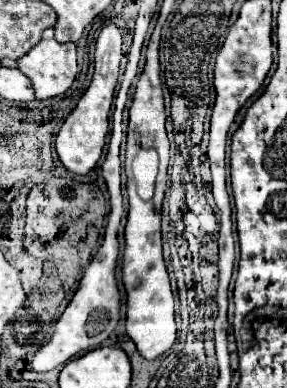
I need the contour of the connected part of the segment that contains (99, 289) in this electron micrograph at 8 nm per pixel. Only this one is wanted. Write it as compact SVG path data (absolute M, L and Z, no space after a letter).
M119 89L117 95L117 107L115 107L115 115L113 115L113 135L107 147L107 155L105 161L101 165L107 189L109 189L109 197L111 197L111 213L107 219L107 229L105 229L105 237L103 243L97 251L97 255L91 259L89 267L83 273L83 279L79 281L79 287L73 295L73 299L69 301L67 309L63 311L63 315L57 319L55 323L55 333L51 337L51 341L35 353L31 367L35 371L49 371L55 369L57 365L61 365L63 361L71 359L73 355L85 351L85 349L95 349L99 347L117 327L119 323L119 309L121 309L121 295L117 289L117 279L115 279L115 267L117 267L117 257L119 257L119 241L117 241L117 229L121 223L121 215L123 215L123 195L121 195L121 159L119 159L119 145L121 145L121 131L123 131L123 109L125 109L125 99L127 99L127 91L129 89Z

